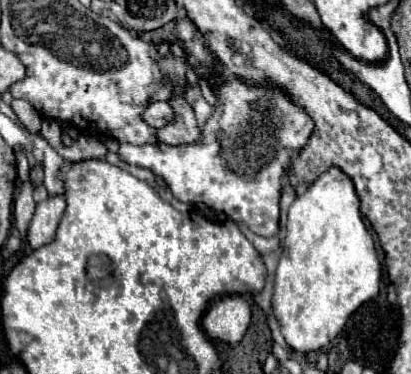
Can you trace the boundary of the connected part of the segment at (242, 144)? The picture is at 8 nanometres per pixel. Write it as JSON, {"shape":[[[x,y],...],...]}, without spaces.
{"shape":[[[219,72],[219,80],[223,82],[217,86],[217,106],[213,110],[211,120],[207,122],[205,130],[201,132],[201,140],[195,146],[167,146],[167,144],[147,144],[147,146],[133,146],[121,144],[119,158],[125,164],[135,164],[139,168],[151,170],[159,176],[171,194],[189,204],[207,204],[213,210],[225,212],[231,220],[237,220],[249,230],[259,236],[275,236],[279,232],[279,200],[281,200],[281,182],[285,178],[285,168],[289,160],[299,154],[299,150],[307,144],[311,136],[313,122],[307,118],[303,110],[299,110],[283,90],[275,90],[273,86],[257,86],[251,90],[243,86],[239,78],[231,78]]]}

